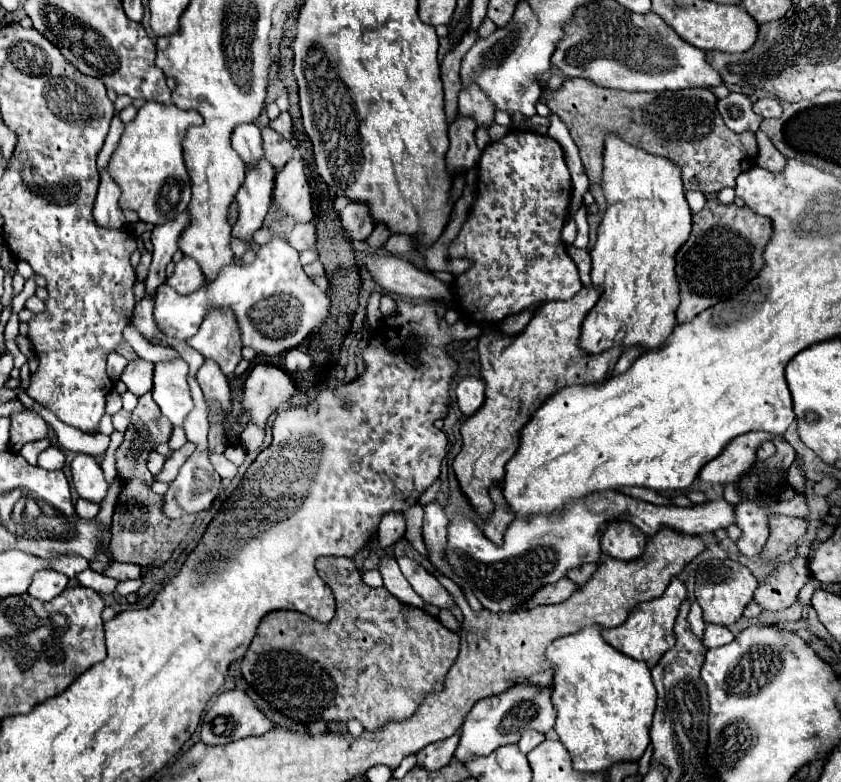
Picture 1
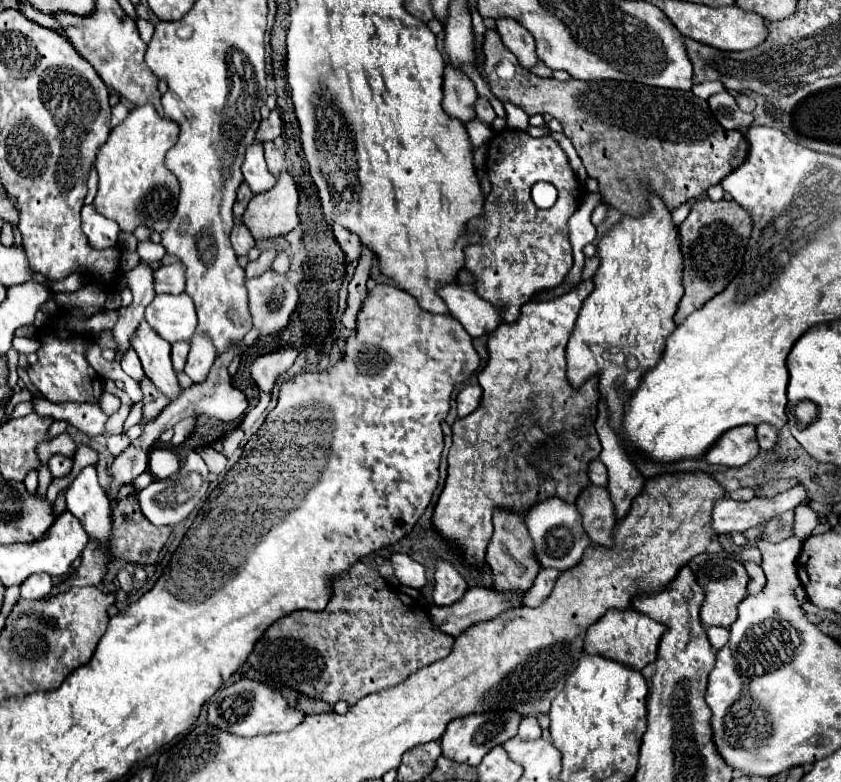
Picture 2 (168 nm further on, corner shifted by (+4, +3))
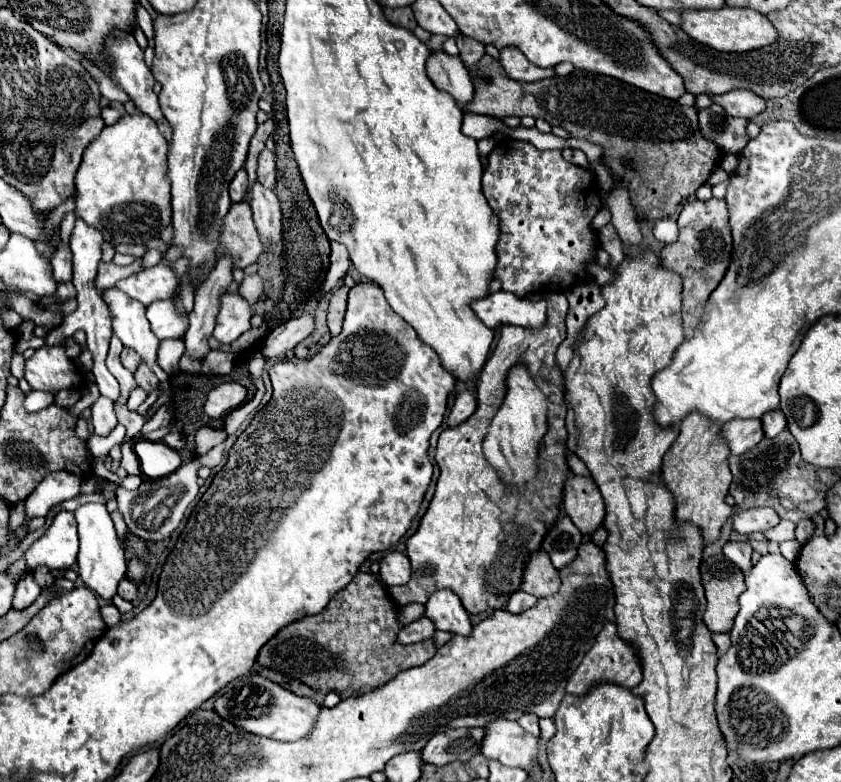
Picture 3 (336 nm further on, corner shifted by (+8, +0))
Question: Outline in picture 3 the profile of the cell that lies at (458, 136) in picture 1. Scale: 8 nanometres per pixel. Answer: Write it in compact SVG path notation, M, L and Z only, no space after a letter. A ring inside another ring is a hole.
M443 50L431 52L427 64L427 76L439 88L449 92L459 106L465 106L473 96L473 82L459 56L449 56Z

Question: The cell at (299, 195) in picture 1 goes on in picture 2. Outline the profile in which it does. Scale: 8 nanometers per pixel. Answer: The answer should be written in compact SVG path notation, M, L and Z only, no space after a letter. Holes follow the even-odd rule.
M283 169L271 191L259 193L249 201L241 221L249 227L255 239L273 239L287 235L299 225L297 207L297 185L287 169Z

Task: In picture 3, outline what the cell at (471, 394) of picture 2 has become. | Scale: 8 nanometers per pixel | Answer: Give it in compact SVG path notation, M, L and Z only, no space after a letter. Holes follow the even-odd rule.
M471 392L457 394L455 404L453 404L453 408L451 408L449 416L447 416L447 424L449 426L461 424L463 420L467 420L475 412L475 408L477 408L477 400L475 400L475 396Z

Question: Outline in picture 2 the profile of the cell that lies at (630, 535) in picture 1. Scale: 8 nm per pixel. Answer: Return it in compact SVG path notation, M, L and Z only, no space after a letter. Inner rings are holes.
M589 485L583 489L575 503L583 517L583 527L593 543L613 545L613 531L617 527L617 515L609 491L605 487Z

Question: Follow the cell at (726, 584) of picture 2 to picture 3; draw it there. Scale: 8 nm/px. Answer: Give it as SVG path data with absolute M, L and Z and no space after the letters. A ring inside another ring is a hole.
M723 554L703 560L701 576L707 596L705 624L711 632L729 632L739 612L737 598L745 590L745 576Z

